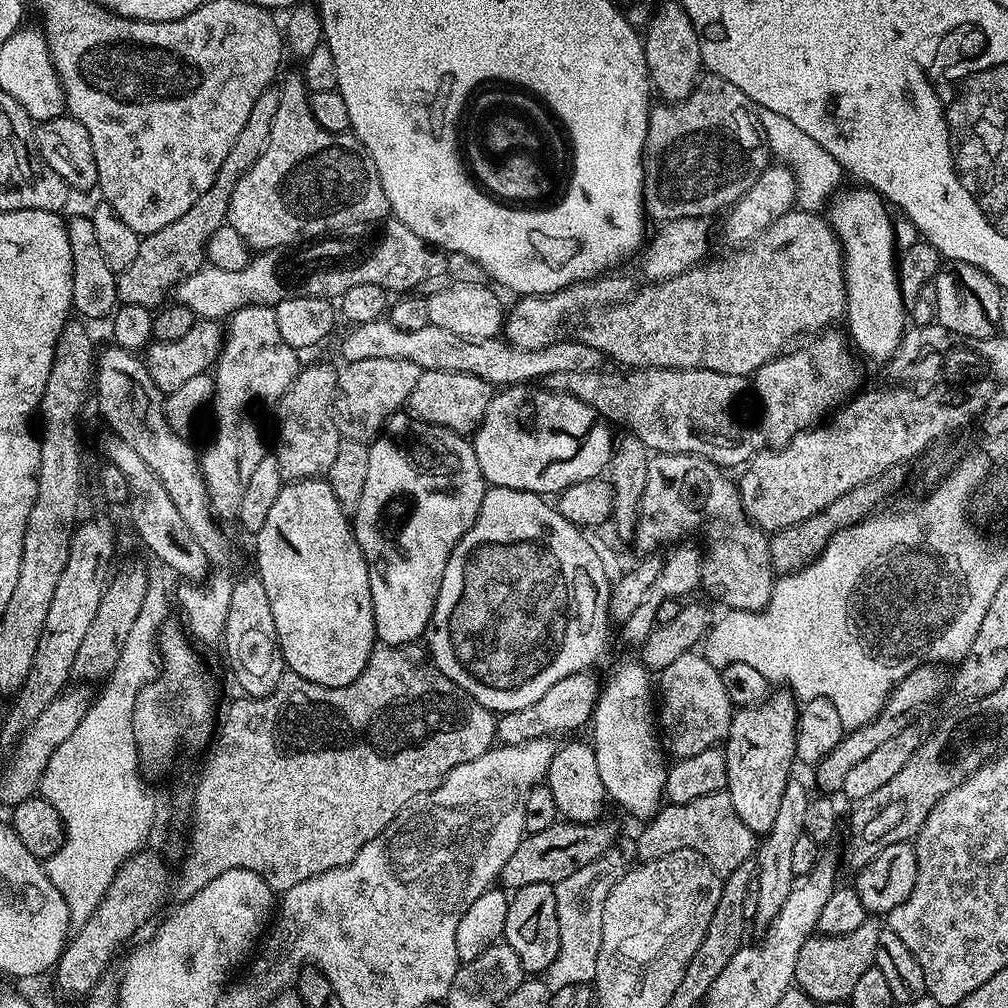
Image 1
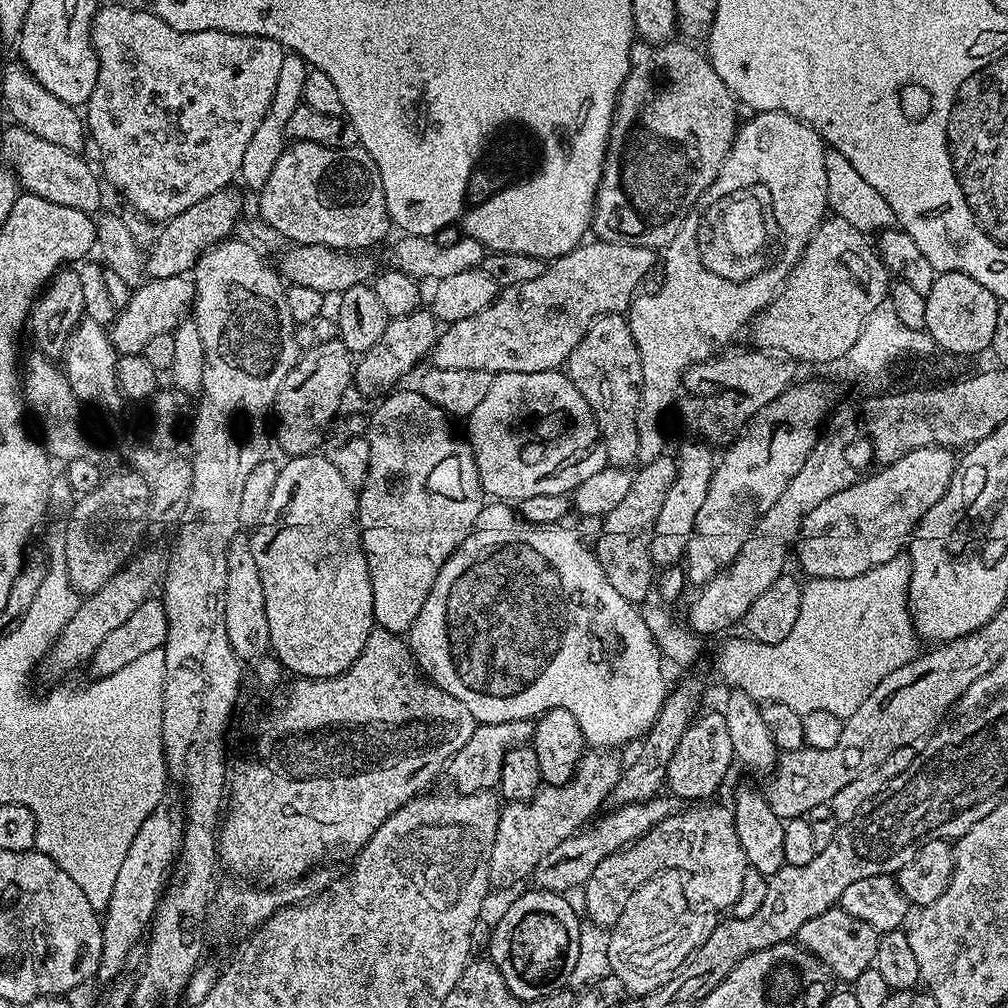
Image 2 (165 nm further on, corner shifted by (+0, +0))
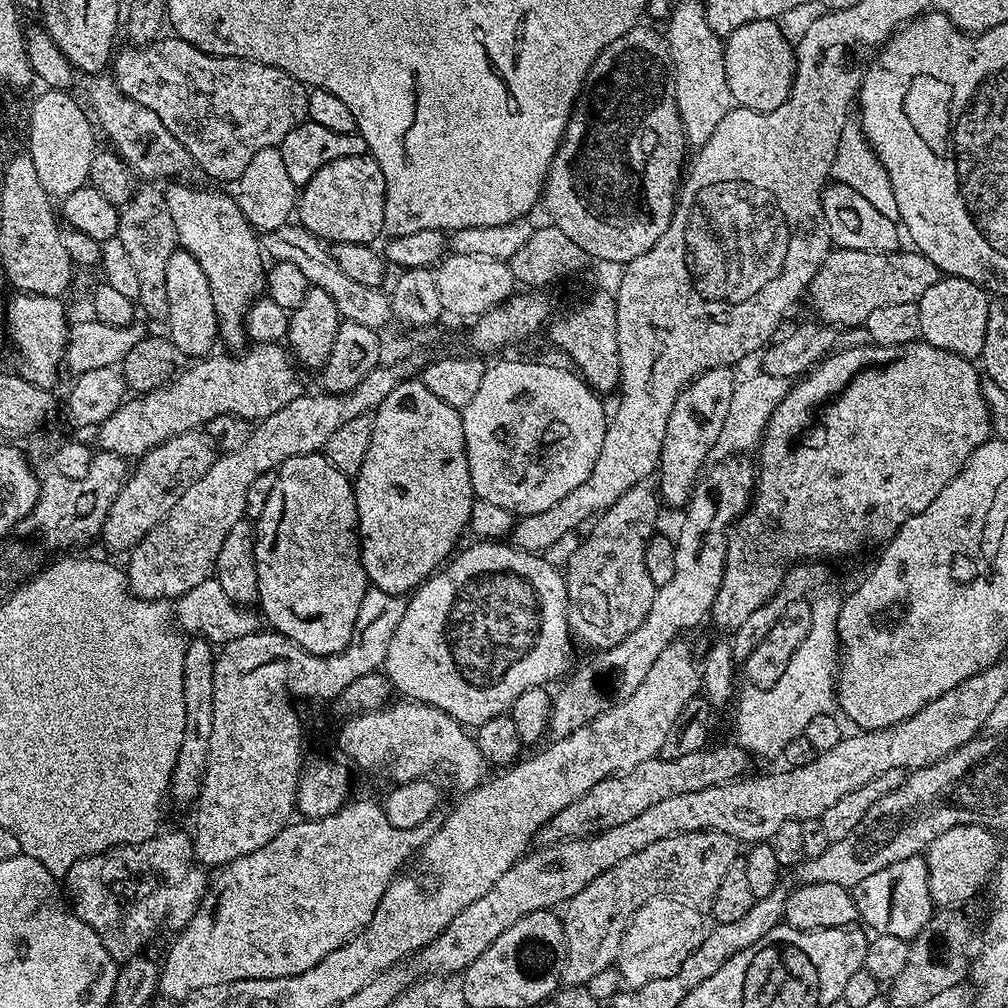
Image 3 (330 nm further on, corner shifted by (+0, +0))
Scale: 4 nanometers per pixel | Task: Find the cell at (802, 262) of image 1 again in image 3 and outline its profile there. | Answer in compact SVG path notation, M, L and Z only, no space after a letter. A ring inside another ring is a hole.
M833 247L829 251L827 258L821 262L818 266L818 274L814 274L811 284L808 285L808 290L806 293L807 299L812 299L812 308L817 312L819 319L825 324L830 324L835 326L840 330L851 330L857 326L863 325L866 318L870 318L870 314L874 314L874 310L878 310L878 306L890 306L894 302L910 302L911 304L917 303L922 294L926 294L926 290L930 290L930 286L934 286L934 282L938 282L942 279L942 274L938 270L938 266L934 266L934 262L930 262L930 258L926 258L921 252L915 250L909 251L908 256L908 272L900 264L895 264L893 257L891 255L885 254L883 252L867 252L866 250L850 250L849 248L837 248Z

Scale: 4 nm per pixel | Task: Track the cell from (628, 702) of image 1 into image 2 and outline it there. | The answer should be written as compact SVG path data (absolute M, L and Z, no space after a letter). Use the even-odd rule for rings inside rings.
M504 502L485 503L468 537L442 566L438 578L434 578L434 586L406 636L416 667L431 683L446 690L446 694L458 698L458 702L462 702L462 706L466 706L466 710L470 710L470 714L474 714L476 721L481 724L532 720L543 716L551 708L561 708L574 714L574 722L578 722L585 741L593 749L616 750L612 748L620 748L631 740L639 741L648 733L650 726L654 726L664 705L664 697L670 691L669 685L664 685L664 672L660 669L662 655L649 627L640 616L639 607L632 600L622 598L622 594L610 586L610 578L606 578L595 551L583 544L571 527L564 528L563 523L531 524L508 508L511 507Z

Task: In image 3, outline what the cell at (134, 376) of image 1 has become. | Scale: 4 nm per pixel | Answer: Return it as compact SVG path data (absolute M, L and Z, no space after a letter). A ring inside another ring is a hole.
M22 292L13 297L6 308L7 339L16 343L24 379L39 388L51 389L60 367L63 369L66 364L70 319L55 296L31 296L29 292Z

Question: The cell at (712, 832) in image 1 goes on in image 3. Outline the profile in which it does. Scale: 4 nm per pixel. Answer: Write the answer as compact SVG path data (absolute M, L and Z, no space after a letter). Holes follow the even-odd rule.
M721 832L674 834L670 838L662 838L662 842L653 842L652 845L646 846L646 850L638 850L638 854L630 854L630 858L622 858L622 862L618 862L618 866L610 866L610 870L598 874L598 878L594 878L594 882L590 882L582 890L578 890L578 894L574 894L574 898L567 901L566 907L563 909L565 912L562 912L564 929L566 930L566 954L568 955L567 960L564 961L563 983L568 986L586 986L590 982L590 978L594 978L594 974L602 974L602 970L613 967L619 961L622 938L624 937L624 931L628 929L628 923L634 918L636 911L650 898L655 896L679 896L701 910L711 909L714 898L718 894L718 886L722 886L722 878L726 878L726 870L730 870L730 866L734 866L734 862L741 855L740 848L742 852L741 841L735 840L730 834L722 834Z

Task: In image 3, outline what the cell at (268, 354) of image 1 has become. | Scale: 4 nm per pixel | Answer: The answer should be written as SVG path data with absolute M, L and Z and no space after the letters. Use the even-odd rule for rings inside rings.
M172 182L163 189L170 218L174 218L176 243L183 251L192 254L206 273L210 294L214 296L219 339L232 347L229 349L243 349L248 312L266 288L266 263L258 232L248 223L229 193L227 196L224 192L207 192L204 188L191 188L184 183L188 182Z

